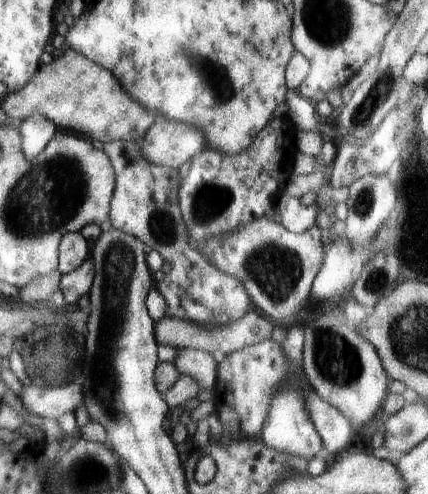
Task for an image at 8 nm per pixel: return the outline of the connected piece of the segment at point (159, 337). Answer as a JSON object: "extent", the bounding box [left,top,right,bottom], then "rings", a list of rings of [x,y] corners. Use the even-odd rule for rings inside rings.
{"extent":[155,309,273,355],"rings":[[[250,309],[245,316],[242,316],[242,319],[232,321],[225,327],[216,327],[215,329],[207,329],[187,319],[165,315],[157,322],[155,332],[156,340],[160,345],[171,345],[172,347],[178,348],[178,350],[197,349],[212,355],[216,350],[232,353],[239,349],[259,344],[264,340],[271,339],[273,328],[272,324],[270,324],[270,320],[266,320],[264,315],[260,316],[260,314],[256,314],[254,310]]]}

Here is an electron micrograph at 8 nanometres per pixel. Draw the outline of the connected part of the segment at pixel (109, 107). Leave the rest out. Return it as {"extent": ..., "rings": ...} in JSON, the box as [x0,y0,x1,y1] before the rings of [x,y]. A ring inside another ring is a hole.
{"extent":[1,48,156,143],"rings":[[[68,48],[66,54],[54,58],[48,66],[38,72],[21,92],[7,94],[2,98],[1,109],[12,120],[30,116],[38,112],[52,120],[56,128],[66,128],[102,143],[107,141],[140,141],[156,122],[156,114],[134,102],[128,92],[118,84],[118,80],[106,68],[90,62],[88,58],[76,54]]]}

